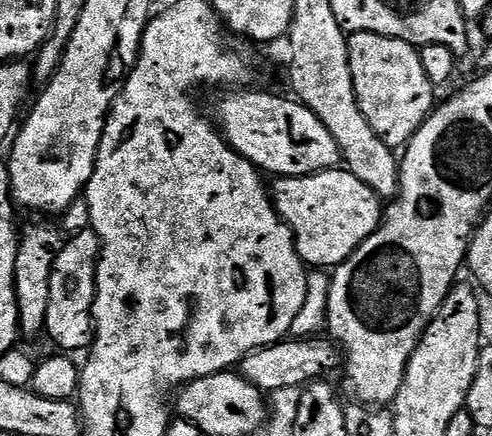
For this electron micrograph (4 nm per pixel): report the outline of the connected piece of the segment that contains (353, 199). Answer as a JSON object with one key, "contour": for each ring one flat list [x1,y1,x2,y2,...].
{"contour":[[345,168,322,170,319,174,278,178,272,186,274,207,290,225,303,263,310,268,339,266,368,236,378,231,384,213,383,199,368,184,356,180]]}

